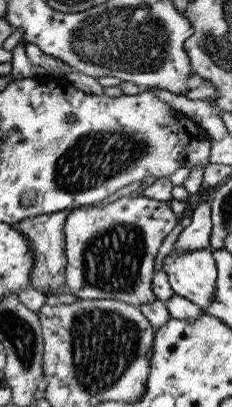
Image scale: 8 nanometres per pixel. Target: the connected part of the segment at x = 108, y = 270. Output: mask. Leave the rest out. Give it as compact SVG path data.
M125 196L105 206L85 205L72 209L64 224L66 236L67 292L80 299L111 299L139 308L156 298L152 289L155 258L163 239L177 226L177 216L171 205L145 196Z

